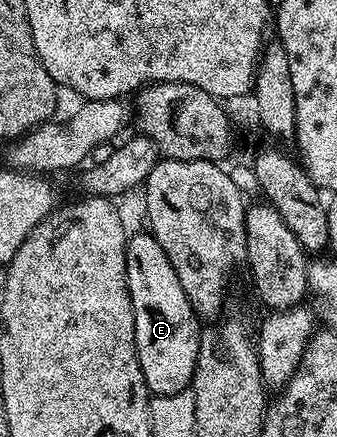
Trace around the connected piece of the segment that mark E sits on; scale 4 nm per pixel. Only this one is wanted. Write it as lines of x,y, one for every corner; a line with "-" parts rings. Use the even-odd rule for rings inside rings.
142,230
138,236
128,237
125,265
135,314
135,346
150,393
162,396
186,391
192,385
195,374
202,321
187,294
183,294
183,286
179,286
175,266
171,266
167,254
163,254
163,246
159,246
157,239
148,231

